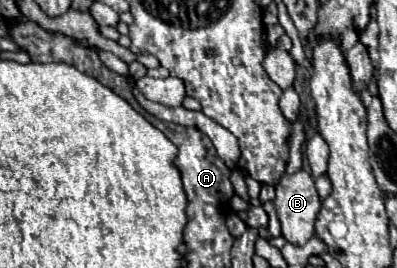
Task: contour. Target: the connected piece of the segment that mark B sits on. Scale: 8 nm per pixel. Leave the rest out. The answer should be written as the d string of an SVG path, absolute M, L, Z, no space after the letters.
M298 170L292 176L284 174L276 184L274 206L286 242L302 246L314 236L314 220L320 210L320 196L314 188L312 174L304 170Z

